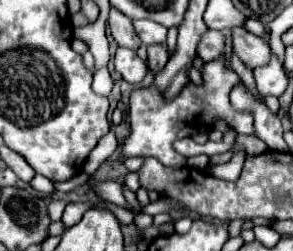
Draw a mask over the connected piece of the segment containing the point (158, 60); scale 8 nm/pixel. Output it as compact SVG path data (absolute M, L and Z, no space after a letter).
M150 46L148 48L148 66L152 74L158 74L168 62L168 48L166 46Z

